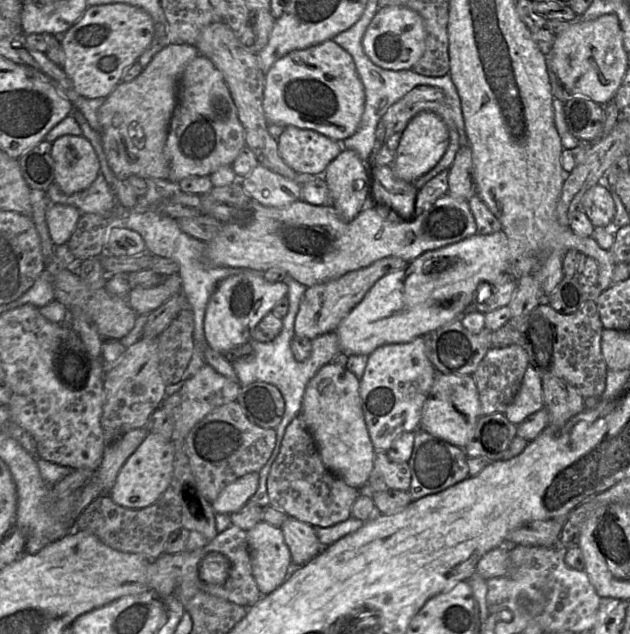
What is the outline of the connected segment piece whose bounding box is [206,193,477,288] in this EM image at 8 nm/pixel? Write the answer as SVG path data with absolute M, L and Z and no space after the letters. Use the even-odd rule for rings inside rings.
M449 193L438 198L428 209L411 220L392 223L384 219L378 209L366 206L352 221L345 222L332 205L316 206L297 200L286 207L263 206L251 202L251 215L234 222L223 223L219 233L206 246L206 260L215 266L244 268L264 273L270 268L284 270L289 277L307 288L370 266L375 261L395 256L407 263L427 251L457 243L477 233L477 226L468 201L455 198Z

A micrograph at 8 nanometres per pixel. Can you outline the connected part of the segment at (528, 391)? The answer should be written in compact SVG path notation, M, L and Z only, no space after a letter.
M529 364L518 393L504 413L511 423L518 425L544 407L541 379L539 373Z

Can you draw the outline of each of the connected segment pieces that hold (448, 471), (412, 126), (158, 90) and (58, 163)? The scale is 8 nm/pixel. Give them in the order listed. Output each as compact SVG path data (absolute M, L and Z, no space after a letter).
M419 428L415 431L413 451L408 465L411 471L409 494L412 501L430 494L437 494L469 477L467 455L456 447Z
M422 111L415 115L402 132L396 156L392 164L394 174L401 180L413 183L433 169L443 157L449 144L446 124L435 113Z
M171 44L158 52L141 73L130 82L121 81L112 93L104 99L98 109L98 121L102 144L108 165L118 179L138 176L143 179L169 177L170 168L164 154L171 118L177 103L177 87L186 66L198 55L194 45Z
M66 134L59 137L52 143L52 157L55 163L54 184L66 195L87 189L101 173L98 156L84 136Z

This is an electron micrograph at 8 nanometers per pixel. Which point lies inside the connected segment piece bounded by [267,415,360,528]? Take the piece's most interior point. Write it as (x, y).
(299, 484)

